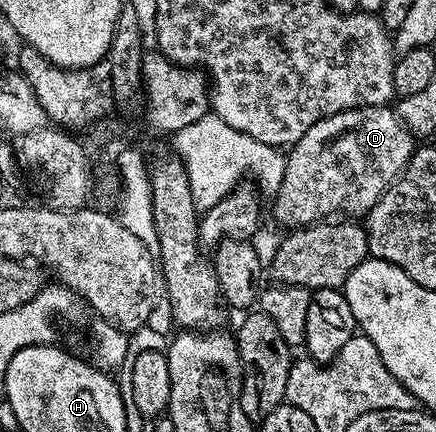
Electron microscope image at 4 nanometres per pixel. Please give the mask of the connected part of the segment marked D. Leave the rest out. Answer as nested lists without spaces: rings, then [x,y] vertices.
[[[391,106],[355,107],[342,113],[320,119],[297,143],[292,144],[284,161],[282,185],[276,190],[276,215],[285,223],[285,228],[309,227],[329,217],[336,217],[340,210],[367,213],[382,197],[386,188],[395,181],[404,166],[410,161],[418,146],[408,126],[403,123]]]

